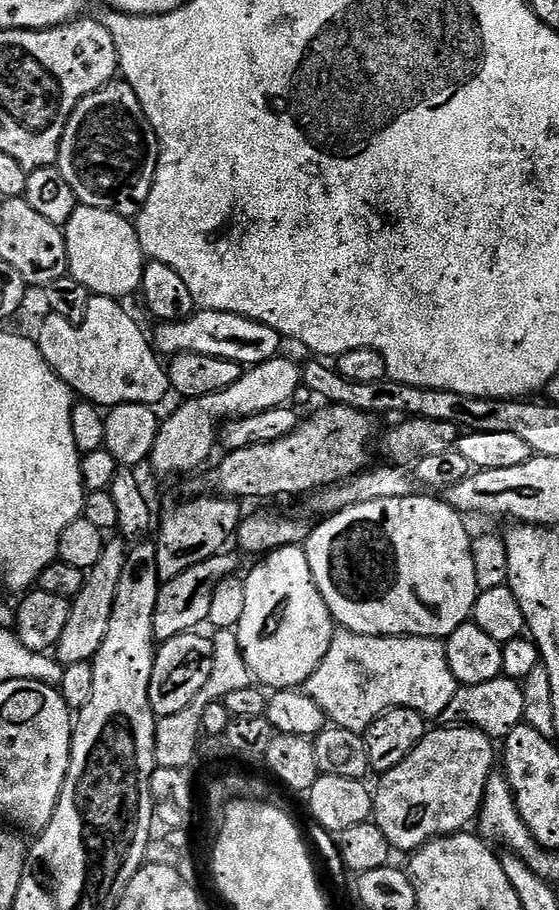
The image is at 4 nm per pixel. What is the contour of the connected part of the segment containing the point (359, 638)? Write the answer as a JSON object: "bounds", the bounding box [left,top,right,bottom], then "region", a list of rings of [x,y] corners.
{"bounds":[302,631,458,734],"region":[[[337,631],[330,642],[330,650],[326,650],[326,658],[322,658],[322,662],[318,666],[318,670],[314,670],[314,674],[306,683],[302,685],[302,692],[309,696],[317,703],[319,711],[329,716],[333,720],[331,722],[337,729],[357,732],[363,734],[367,732],[369,726],[378,719],[383,712],[389,712],[391,708],[409,708],[425,718],[438,718],[446,710],[446,706],[450,706],[450,698],[454,698],[458,683],[455,676],[451,674],[450,666],[447,664],[447,650],[445,641],[435,636],[363,636],[362,634],[354,634],[353,632]]]}

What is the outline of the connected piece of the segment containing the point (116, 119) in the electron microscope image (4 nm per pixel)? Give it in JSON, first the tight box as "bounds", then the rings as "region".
{"bounds":[55,78,156,217],"region":[[[113,78],[76,104],[64,124],[60,139],[60,153],[55,162],[66,185],[85,208],[101,208],[120,216],[135,217],[152,189],[156,173],[156,136],[144,117],[142,106],[134,90],[122,78]]]}

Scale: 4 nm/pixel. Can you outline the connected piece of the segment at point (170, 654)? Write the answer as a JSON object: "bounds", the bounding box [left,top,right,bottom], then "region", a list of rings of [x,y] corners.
{"bounds":[148,632,213,718],"region":[[[198,632],[179,635],[163,641],[157,647],[148,691],[148,702],[154,716],[163,718],[181,715],[206,684],[210,671],[213,670],[213,646],[209,637],[204,638],[200,635]]]}

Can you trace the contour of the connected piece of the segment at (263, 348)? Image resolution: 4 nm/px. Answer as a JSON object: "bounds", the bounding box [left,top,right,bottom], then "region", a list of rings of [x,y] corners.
{"bounds":[150,310,282,366],"region":[[[196,310],[182,320],[160,322],[155,327],[156,333],[153,334],[150,344],[164,358],[189,352],[206,354],[210,358],[226,358],[241,366],[255,366],[267,360],[277,359],[279,352],[276,351],[279,350],[280,344],[282,345],[282,338],[270,326],[229,312]]]}

